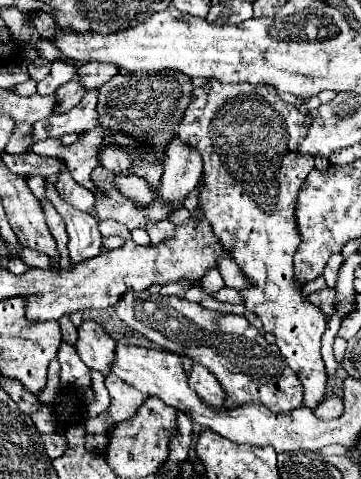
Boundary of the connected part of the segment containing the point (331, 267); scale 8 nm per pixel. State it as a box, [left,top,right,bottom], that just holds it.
[323,253,344,288]

